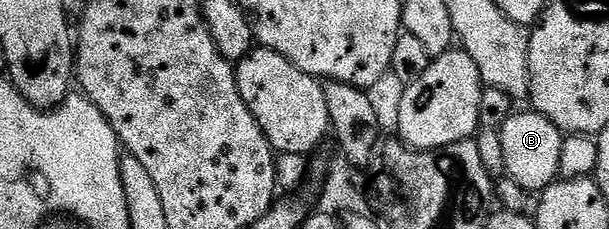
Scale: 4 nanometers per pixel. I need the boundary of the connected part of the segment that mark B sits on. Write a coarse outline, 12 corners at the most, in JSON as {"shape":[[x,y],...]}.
{"shape":[[545,116],[498,127],[506,177],[542,192],[560,177],[565,135]]}

